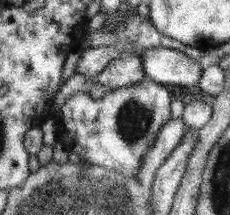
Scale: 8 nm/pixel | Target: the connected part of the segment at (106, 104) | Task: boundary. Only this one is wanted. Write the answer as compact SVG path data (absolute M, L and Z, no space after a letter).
M145 78L141 83L106 91L101 99L78 92L70 95L57 114L57 140L79 155L81 164L137 177L143 157L153 149L161 127L171 119L171 94L165 85Z

